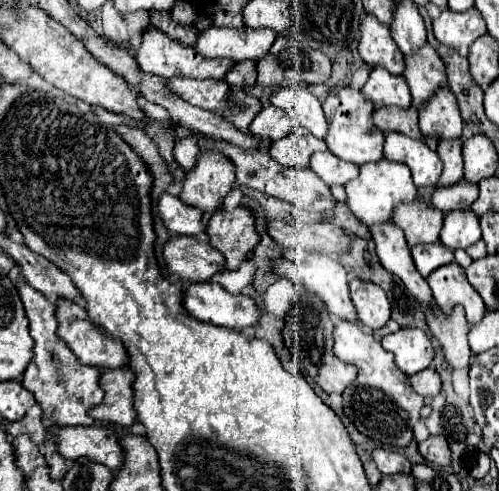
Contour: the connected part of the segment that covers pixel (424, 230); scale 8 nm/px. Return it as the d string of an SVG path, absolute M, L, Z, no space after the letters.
M420 200L410 206L394 208L392 222L404 230L408 246L436 242L442 230L442 214Z

